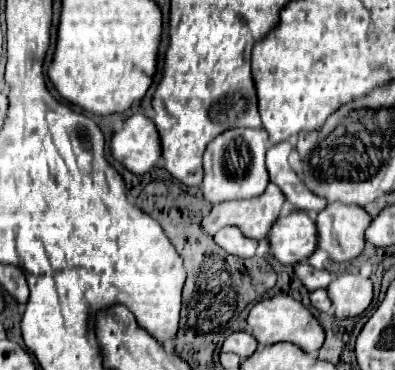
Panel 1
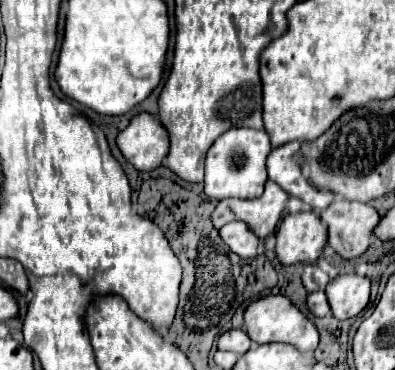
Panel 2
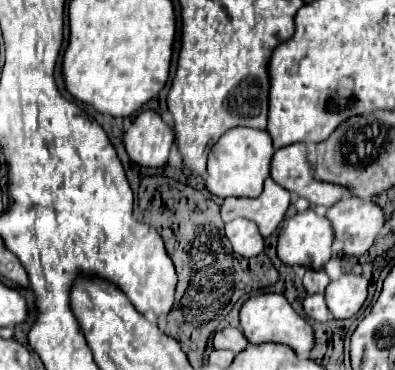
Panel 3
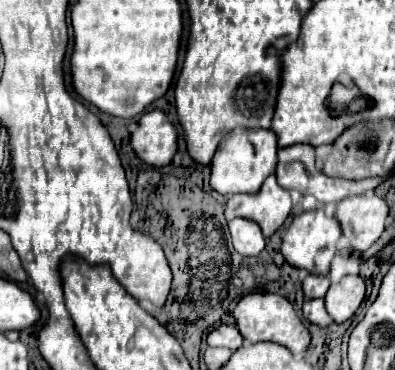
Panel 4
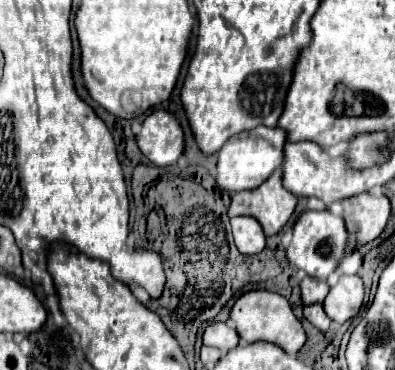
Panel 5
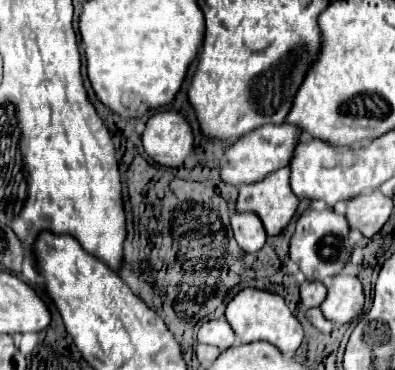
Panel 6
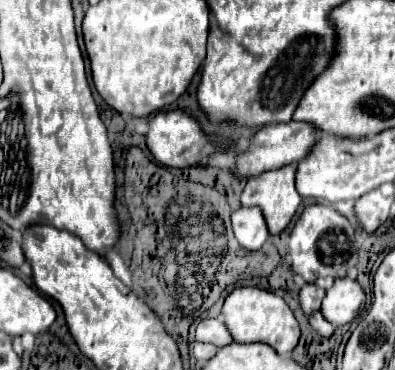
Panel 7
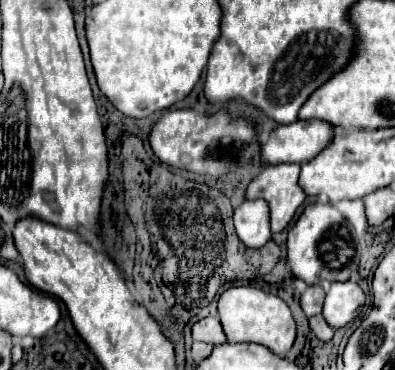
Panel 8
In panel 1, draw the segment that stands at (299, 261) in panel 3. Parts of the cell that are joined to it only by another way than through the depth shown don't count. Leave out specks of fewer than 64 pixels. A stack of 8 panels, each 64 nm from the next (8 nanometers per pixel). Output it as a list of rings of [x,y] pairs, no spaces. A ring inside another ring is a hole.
[[[296,210],[276,220],[268,240],[276,260],[282,264],[296,264],[308,260],[316,252],[318,230],[308,212]]]

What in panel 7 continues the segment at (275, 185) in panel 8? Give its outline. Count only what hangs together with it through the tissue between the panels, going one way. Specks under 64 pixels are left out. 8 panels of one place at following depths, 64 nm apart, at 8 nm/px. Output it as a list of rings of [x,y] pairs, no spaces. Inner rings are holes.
[[[282,166],[262,172],[246,182],[242,206],[260,206],[270,234],[280,234],[296,214],[302,196],[296,186],[296,166]]]

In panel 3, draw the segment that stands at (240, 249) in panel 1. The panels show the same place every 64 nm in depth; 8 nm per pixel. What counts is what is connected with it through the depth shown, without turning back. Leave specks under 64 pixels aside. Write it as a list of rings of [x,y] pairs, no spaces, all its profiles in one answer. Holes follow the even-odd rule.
[[[236,218],[226,224],[226,238],[232,244],[232,250],[244,258],[258,256],[264,250],[264,238],[258,232],[256,224],[244,218]]]

